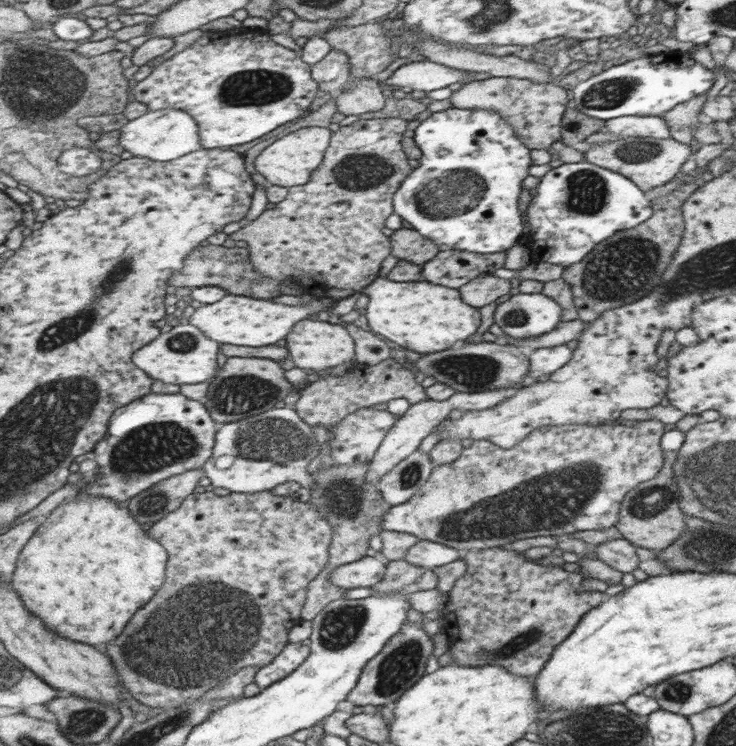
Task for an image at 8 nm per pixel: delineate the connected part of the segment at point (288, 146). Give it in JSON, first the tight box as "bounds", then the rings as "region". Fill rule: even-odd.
{"bounds":[257,126,329,189],"region":[[[309,126],[296,131],[289,130],[289,136],[273,142],[263,154],[257,158],[257,170],[275,186],[290,189],[292,186],[306,185],[313,172],[322,164],[323,150],[327,149],[329,142],[329,129]]]}

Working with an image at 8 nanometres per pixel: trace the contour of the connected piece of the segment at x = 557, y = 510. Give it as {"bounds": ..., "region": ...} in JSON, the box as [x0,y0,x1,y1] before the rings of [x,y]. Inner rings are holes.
{"bounds":[382,420,663,552],"region":[[[641,420],[637,421],[634,426],[617,425],[599,425],[599,426],[583,426],[583,425],[561,425],[547,426],[535,430],[533,433],[527,434],[522,442],[514,445],[509,449],[501,449],[494,446],[488,441],[473,441],[467,448],[462,448],[460,456],[449,464],[439,464],[433,466],[427,480],[421,485],[421,488],[409,500],[403,504],[391,506],[387,509],[387,514],[382,522],[382,531],[397,531],[405,534],[413,534],[419,539],[433,541],[448,547],[453,547],[460,552],[471,549],[488,549],[500,547],[511,543],[514,540],[522,538],[531,538],[536,536],[552,536],[561,537],[563,534],[571,534],[580,530],[601,530],[613,526],[617,521],[617,513],[619,512],[619,503],[623,500],[623,496],[633,490],[639,482],[645,482],[649,478],[653,478],[657,474],[657,470],[661,468],[661,448],[659,448],[659,438],[663,434],[663,423],[659,420]]]}

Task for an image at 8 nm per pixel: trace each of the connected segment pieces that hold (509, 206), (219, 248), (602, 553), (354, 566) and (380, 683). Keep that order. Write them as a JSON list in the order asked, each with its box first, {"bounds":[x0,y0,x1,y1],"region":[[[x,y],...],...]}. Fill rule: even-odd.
[{"bounds":[394,107,531,254],"region":[[[451,107],[443,110],[443,112],[435,112],[435,114],[431,114],[431,116],[419,122],[418,126],[413,130],[412,137],[413,142],[421,151],[421,157],[416,162],[415,170],[411,171],[410,176],[402,182],[402,185],[398,188],[398,192],[394,194],[395,214],[401,220],[405,220],[411,226],[411,229],[417,230],[419,234],[425,238],[429,238],[431,242],[437,243],[438,246],[443,246],[441,250],[459,250],[477,254],[495,254],[509,250],[517,242],[517,238],[521,236],[521,232],[525,232],[523,224],[521,224],[517,196],[521,194],[521,182],[527,176],[527,168],[531,166],[529,150],[527,150],[527,146],[519,138],[519,135],[515,134],[514,127],[494,111],[480,110],[479,108],[463,110]]]},{"bounds":[169,245,283,300],"region":[[[222,245],[197,246],[189,256],[185,256],[185,266],[179,274],[175,274],[169,285],[173,287],[217,286],[233,295],[251,298],[275,300],[283,296],[281,282],[271,277],[265,277],[255,270],[248,248],[225,248]]]},{"bounds":[594,538,638,572],"region":[[[615,538],[594,546],[595,558],[619,572],[631,572],[638,568],[637,547],[627,539]]]},{"bounds":[329,556,385,591],"region":[[[371,556],[360,558],[357,561],[333,568],[333,572],[329,572],[329,583],[346,591],[369,588],[381,580],[385,566],[385,562]]]},{"bounds":[346,624,433,706],"region":[[[421,624],[403,625],[393,634],[381,651],[369,659],[355,683],[346,696],[347,706],[383,706],[395,703],[399,696],[425,674],[425,660],[433,650],[430,636],[423,631]]]}]

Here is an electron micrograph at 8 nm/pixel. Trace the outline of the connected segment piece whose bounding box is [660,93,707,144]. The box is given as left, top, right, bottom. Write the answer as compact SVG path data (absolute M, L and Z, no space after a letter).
M699 94L698 97L691 98L690 101L675 105L672 110L663 113L660 117L668 124L671 138L683 144L689 144L691 140L690 129L698 124L697 116L700 107L704 103L707 94Z

